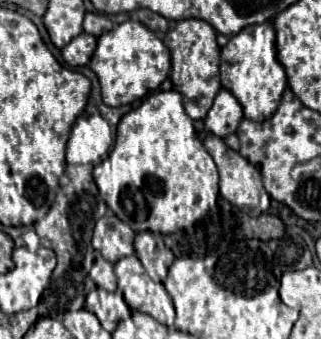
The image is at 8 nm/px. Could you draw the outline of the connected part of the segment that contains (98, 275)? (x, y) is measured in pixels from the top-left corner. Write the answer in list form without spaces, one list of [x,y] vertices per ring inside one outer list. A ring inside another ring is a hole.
[[[97,259],[95,261],[95,267],[93,267],[93,273],[91,273],[93,281],[107,289],[107,291],[115,291],[117,287],[117,278],[114,273],[113,264],[105,261],[105,259]]]

